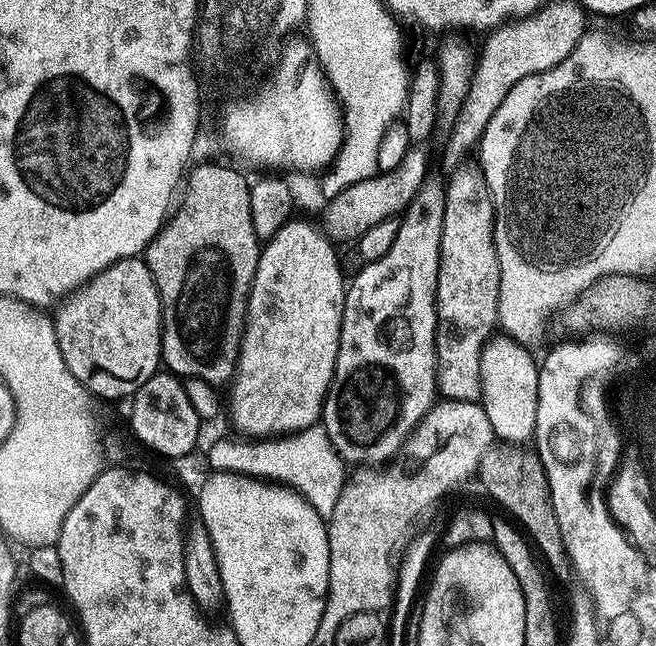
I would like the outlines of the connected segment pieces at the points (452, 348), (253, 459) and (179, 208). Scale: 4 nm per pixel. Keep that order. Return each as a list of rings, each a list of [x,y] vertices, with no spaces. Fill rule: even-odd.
[[[461,163],[446,180],[446,214],[442,222],[440,265],[436,287],[436,391],[445,400],[477,403],[480,398],[480,359],[484,343],[497,327],[498,294],[500,293],[500,267],[496,253],[496,208],[492,205],[492,192],[480,166]]]
[[[313,426],[304,428],[303,431],[293,433],[289,437],[277,440],[265,441],[264,448],[259,448],[259,443],[248,440],[216,440],[209,448],[206,448],[209,469],[218,472],[237,472],[238,474],[246,474],[247,476],[258,476],[269,482],[279,482],[289,488],[293,488],[295,492],[300,493],[310,502],[310,506],[314,506],[314,510],[318,510],[318,514],[325,518],[334,514],[334,505],[338,502],[338,494],[342,494],[342,486],[346,479],[346,462],[336,452],[336,448],[330,442],[330,438],[326,434],[326,430],[322,426]]]
[[[200,164],[193,172],[191,169],[182,188],[184,197],[181,200],[179,197],[164,227],[142,253],[160,295],[163,367],[181,378],[197,376],[213,386],[227,385],[236,372],[244,319],[248,316],[248,295],[252,292],[262,251],[262,241],[254,234],[254,222],[250,218],[250,180],[239,172],[239,167],[236,168]]]

